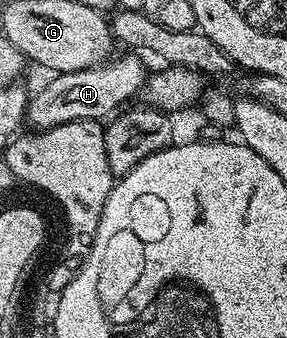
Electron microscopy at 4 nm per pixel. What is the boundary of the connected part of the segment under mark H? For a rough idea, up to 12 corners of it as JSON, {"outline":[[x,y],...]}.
{"outline":[[134,53],[57,74],[27,100],[35,130],[109,118],[148,78]]}

